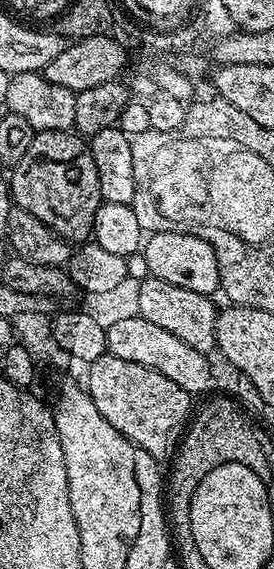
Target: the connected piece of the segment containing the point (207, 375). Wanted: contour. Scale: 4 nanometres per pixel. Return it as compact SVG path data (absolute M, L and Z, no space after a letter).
M131 313L109 322L106 328L105 343L107 354L118 359L127 359L128 362L140 363L141 366L152 367L165 375L178 387L183 387L186 393L197 395L211 388L213 380L212 365L209 356L188 343L181 342L174 335L169 334L162 327L156 326L139 316Z

